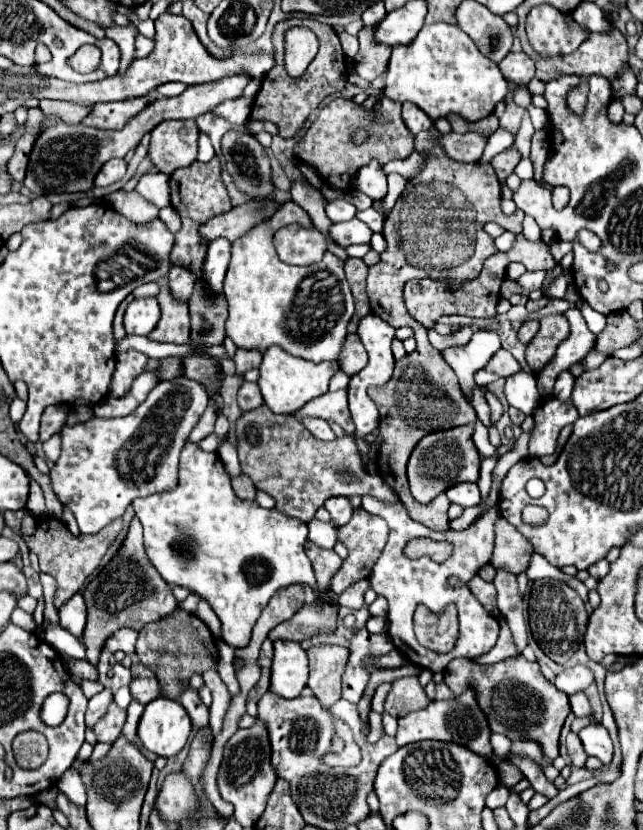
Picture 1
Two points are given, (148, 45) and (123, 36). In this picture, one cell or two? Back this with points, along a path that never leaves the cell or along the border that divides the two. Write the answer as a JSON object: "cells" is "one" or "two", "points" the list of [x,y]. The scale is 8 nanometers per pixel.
{"cells":"two","points":[[136,60],[134,56],[136,50],[135,41],[139,34]]}

